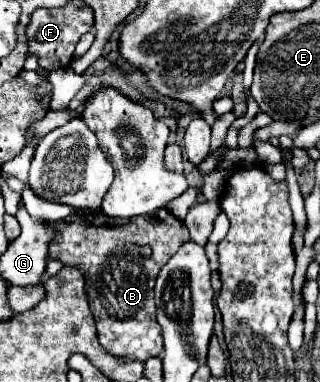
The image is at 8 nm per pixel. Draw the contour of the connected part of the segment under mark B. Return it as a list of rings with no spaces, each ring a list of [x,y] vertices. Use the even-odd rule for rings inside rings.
[[[73,210],[67,220],[53,224],[61,228],[61,234],[57,234],[49,246],[51,256],[59,258],[67,266],[83,270],[89,304],[97,322],[99,344],[121,360],[145,362],[147,358],[163,352],[161,328],[153,318],[153,286],[159,262],[165,266],[181,244],[189,240],[189,230],[167,210],[161,210],[161,216],[163,218],[141,216],[129,220],[127,224],[117,224],[117,220],[111,222],[105,214],[85,216],[81,210]],[[141,244],[149,244],[153,248],[151,258],[141,258],[137,254],[137,246]]]

